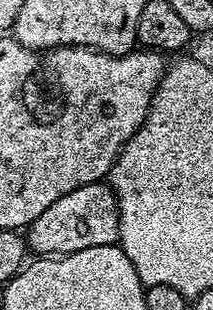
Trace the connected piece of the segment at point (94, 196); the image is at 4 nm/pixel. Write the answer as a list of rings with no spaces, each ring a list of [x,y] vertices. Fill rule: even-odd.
[[[97,181],[88,183],[88,187],[76,187],[68,195],[60,195],[52,207],[47,207],[31,225],[24,230],[24,240],[31,254],[43,257],[60,257],[88,247],[113,245],[118,240],[120,215],[118,214],[118,196],[109,184]]]

